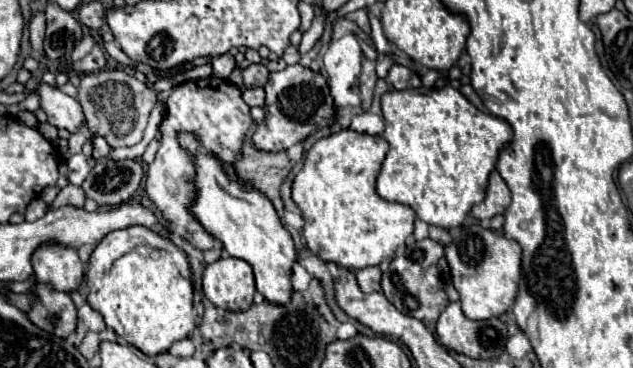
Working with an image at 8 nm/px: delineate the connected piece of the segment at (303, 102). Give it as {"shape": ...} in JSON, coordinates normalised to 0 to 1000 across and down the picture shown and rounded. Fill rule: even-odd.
{"shape":[[[453,177],[447,193],[428,198],[419,231],[419,323],[406,340],[397,383],[406,410],[441,416],[466,389],[482,383],[491,361],[529,334],[529,274],[520,231],[507,198],[498,198],[479,177]]]}

